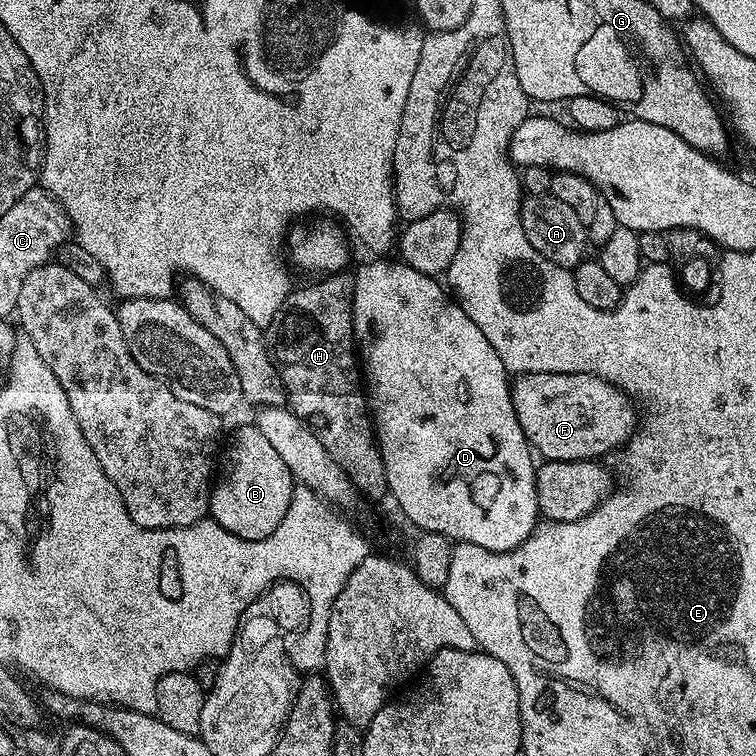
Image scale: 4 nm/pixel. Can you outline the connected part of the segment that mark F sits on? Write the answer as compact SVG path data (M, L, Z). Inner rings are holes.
M594 374L517 375L511 386L514 414L529 445L544 460L599 461L604 458L600 456L627 444L638 427L638 408L632 397Z

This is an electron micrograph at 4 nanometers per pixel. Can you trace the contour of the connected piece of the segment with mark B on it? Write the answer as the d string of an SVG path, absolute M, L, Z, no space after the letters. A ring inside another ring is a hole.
M248 422L233 434L229 444L227 441L226 451L222 456L222 464L223 460L224 469L221 472L219 469L218 479L212 485L212 497L208 503L211 519L216 520L218 526L222 526L230 534L243 540L261 540L274 534L274 530L278 530L279 524L282 523L282 518L286 518L286 510L290 510L294 487L292 474L282 462L281 455L273 449L269 439L262 434L261 430L256 428L255 423Z

